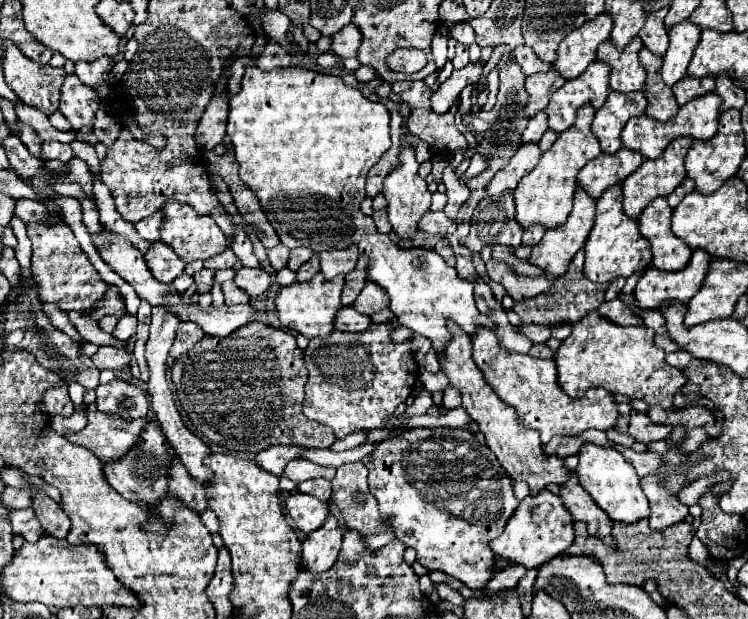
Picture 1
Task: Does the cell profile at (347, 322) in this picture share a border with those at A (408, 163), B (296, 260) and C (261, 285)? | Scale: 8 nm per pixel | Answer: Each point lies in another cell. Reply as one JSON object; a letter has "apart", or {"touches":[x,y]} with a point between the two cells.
{"A":"apart","B":"apart","C":"apart"}

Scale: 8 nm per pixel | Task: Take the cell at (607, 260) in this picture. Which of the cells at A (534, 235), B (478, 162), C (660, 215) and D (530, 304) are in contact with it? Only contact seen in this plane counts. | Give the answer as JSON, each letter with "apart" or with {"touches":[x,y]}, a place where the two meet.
{"A":"apart","B":"apart","C":{"touches":[645,238]},"D":{"touches":[586,275]}}

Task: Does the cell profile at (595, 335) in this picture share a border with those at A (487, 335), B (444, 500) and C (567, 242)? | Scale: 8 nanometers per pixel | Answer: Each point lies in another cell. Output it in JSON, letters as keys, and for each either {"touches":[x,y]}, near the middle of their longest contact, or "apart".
{"A":{"touches":[584,393]},"B":"apart","C":"apart"}

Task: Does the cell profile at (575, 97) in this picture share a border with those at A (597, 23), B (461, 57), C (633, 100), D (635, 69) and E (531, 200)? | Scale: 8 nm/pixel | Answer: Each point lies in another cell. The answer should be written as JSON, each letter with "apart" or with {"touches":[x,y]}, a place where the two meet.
{"A":{"touches":[582,71]},"B":"apart","C":{"touches":[604,101]},"D":{"touches":[608,71]},"E":{"touches":[576,113]}}

